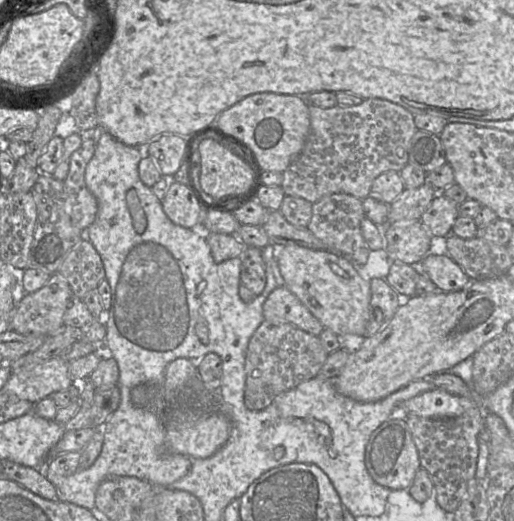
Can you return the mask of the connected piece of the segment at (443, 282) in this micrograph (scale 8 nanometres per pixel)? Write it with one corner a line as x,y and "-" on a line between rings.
428,254
426,255
423,260
423,269
426,273
426,275
432,280
432,282
436,285
436,287
440,290
440,291
444,291
444,292
456,292
456,291
460,291
462,289
464,289
471,281
476,281
476,280
471,280
468,275
464,272
464,270
447,254

